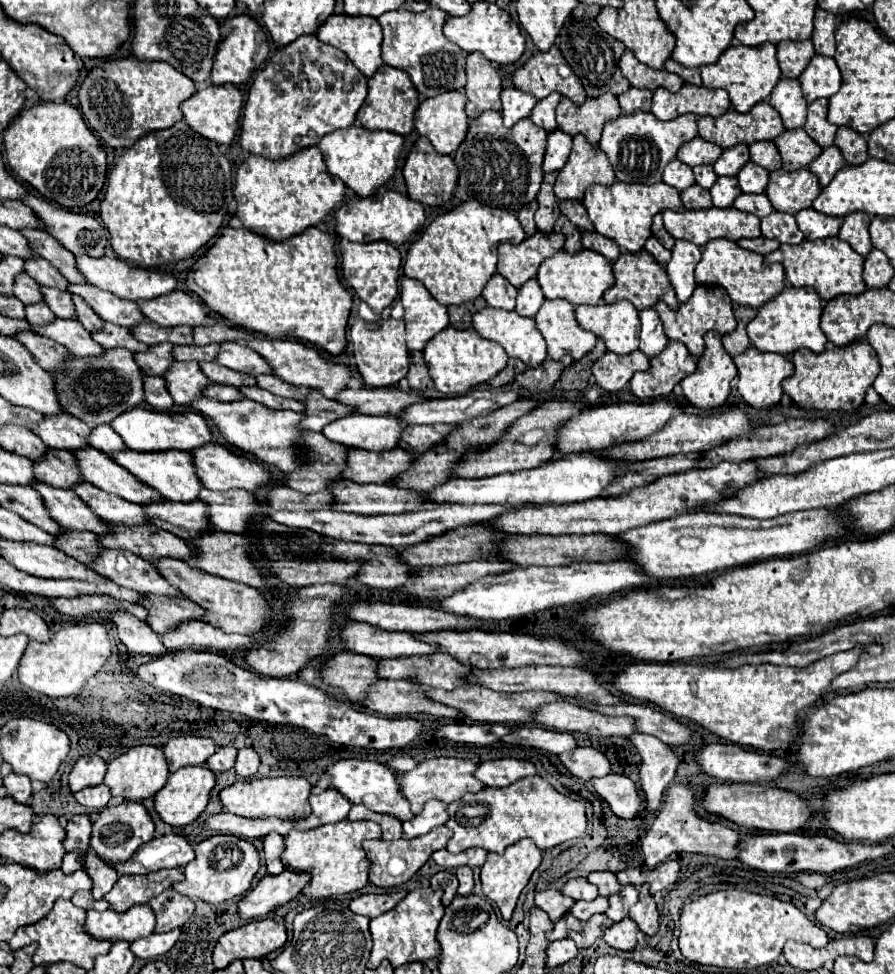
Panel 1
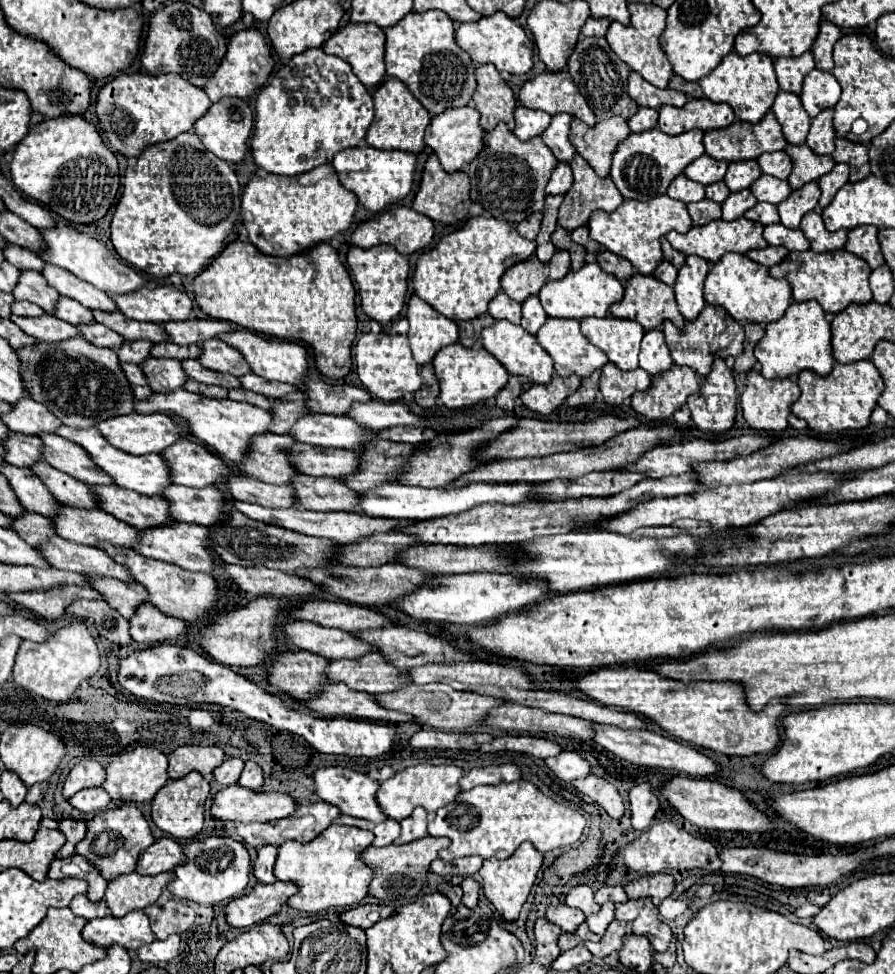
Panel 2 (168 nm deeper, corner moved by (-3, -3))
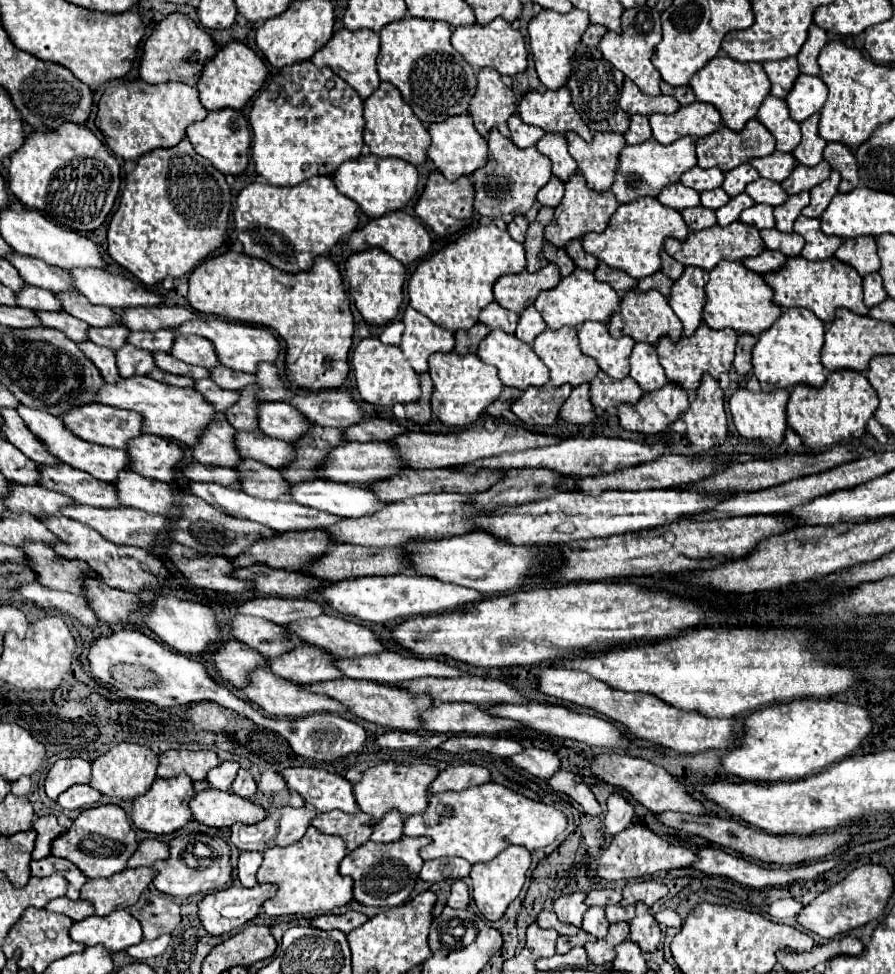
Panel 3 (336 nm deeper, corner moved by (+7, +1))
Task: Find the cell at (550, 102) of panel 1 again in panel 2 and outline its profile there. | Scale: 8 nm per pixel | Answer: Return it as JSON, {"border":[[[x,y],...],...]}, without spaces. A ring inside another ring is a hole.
{"border":[[[559,113],[551,117],[547,131],[543,131],[543,143],[553,151],[553,155],[559,161],[567,161],[567,163],[575,153],[575,147],[569,143],[569,123],[571,123],[571,115]]]}

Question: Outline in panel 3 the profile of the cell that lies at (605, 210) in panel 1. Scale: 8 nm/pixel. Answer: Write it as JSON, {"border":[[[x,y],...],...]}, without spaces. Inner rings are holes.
{"border":[[[639,199],[637,203],[619,205],[619,209],[613,213],[613,219],[609,221],[609,227],[601,235],[585,235],[583,249],[603,261],[607,267],[625,271],[639,281],[661,269],[659,253],[667,237],[685,241],[687,235],[689,227],[685,225],[679,211],[663,207],[661,203],[657,203],[657,199]]]}

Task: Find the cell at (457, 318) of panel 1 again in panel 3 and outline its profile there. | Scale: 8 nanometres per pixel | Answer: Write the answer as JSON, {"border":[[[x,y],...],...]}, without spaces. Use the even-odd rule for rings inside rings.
{"border":[[[477,323],[475,327],[467,329],[467,331],[457,331],[455,333],[455,353],[459,355],[475,355],[477,347],[481,343],[481,339],[491,333],[483,323]]]}

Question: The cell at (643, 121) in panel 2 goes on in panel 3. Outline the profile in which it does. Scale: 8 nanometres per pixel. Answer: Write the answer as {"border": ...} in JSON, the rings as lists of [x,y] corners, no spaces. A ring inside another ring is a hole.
{"border":[[[633,115],[631,117],[631,127],[625,133],[625,139],[629,145],[637,145],[637,143],[645,143],[651,139],[651,125],[649,125],[649,117],[645,115]]]}

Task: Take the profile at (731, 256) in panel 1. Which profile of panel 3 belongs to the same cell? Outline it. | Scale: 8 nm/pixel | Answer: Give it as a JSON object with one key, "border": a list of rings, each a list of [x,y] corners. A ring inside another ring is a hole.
{"border":[[[725,261],[719,263],[713,271],[709,271],[709,281],[705,287],[707,303],[703,309],[703,321],[711,329],[733,329],[737,333],[747,333],[759,337],[767,331],[783,313],[781,307],[773,303],[773,291],[763,281],[761,275],[753,275],[753,271],[745,271],[743,263]]]}

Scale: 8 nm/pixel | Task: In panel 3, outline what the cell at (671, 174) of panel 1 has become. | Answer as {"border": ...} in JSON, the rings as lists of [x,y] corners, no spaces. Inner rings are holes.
{"border":[[[683,183],[669,185],[665,191],[661,191],[661,195],[657,199],[659,199],[661,205],[671,207],[675,211],[683,211],[683,209],[699,205],[699,193],[689,189],[689,187],[685,187]]]}

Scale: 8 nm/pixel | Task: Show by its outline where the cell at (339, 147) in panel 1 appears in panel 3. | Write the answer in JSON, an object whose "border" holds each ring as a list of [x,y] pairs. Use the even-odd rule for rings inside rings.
{"border":[[[361,155],[357,161],[343,163],[335,173],[333,181],[337,189],[353,199],[367,217],[383,217],[385,213],[403,209],[417,193],[417,169],[401,159],[377,159],[377,155]]]}

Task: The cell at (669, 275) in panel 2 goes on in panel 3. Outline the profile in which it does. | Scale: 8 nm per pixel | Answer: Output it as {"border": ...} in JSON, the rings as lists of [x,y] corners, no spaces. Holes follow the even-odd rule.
{"border":[[[657,271],[657,275],[651,275],[649,279],[641,279],[639,285],[645,285],[647,291],[649,291],[649,289],[657,289],[657,291],[661,291],[665,297],[669,297],[673,281],[671,281],[669,277],[665,277],[661,271]]]}

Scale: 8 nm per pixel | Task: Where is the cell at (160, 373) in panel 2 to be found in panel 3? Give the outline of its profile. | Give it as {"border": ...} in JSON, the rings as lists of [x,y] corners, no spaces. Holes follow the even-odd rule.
{"border":[[[125,343],[121,349],[115,351],[117,369],[123,379],[129,379],[133,375],[145,375],[153,369],[153,357],[145,349],[137,349],[129,343]]]}

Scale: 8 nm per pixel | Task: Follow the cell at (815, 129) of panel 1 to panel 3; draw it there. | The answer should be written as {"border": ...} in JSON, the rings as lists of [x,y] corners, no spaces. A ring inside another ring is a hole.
{"border":[[[811,115],[811,119],[801,123],[803,139],[793,151],[793,157],[805,167],[815,167],[823,159],[823,147],[827,145],[827,141],[819,137],[817,125],[819,125],[819,115]]]}

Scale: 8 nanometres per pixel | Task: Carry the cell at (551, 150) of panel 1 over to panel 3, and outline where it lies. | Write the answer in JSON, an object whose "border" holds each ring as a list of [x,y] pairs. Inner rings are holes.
{"border":[[[555,177],[539,191],[539,195],[537,195],[537,201],[541,203],[541,205],[545,205],[545,207],[557,207],[559,203],[561,203],[561,199],[563,199],[563,183],[561,181],[557,181]]]}

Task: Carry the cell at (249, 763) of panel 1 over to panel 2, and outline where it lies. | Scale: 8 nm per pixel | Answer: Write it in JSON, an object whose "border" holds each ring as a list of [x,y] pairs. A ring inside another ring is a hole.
{"border":[[[245,761],[245,769],[239,777],[239,785],[247,789],[259,789],[263,785],[263,771],[255,761]]]}

